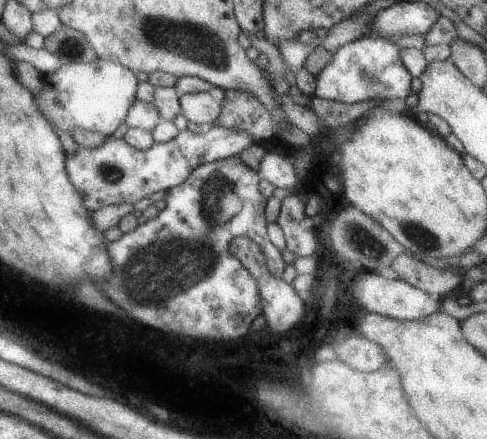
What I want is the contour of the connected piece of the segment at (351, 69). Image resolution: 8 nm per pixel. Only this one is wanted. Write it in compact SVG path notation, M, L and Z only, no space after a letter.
M378 35L363 37L349 44L342 44L332 59L315 76L314 96L344 103L361 103L380 99L406 99L412 95L410 72L400 60L401 48L393 41Z

